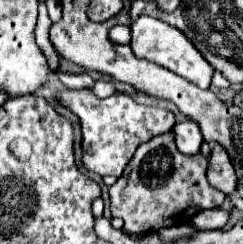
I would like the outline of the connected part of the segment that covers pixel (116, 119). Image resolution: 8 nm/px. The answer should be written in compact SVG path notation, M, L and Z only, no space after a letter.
M67 89L67 91L57 91L55 99L79 117L79 125L83 133L81 163L85 169L101 177L103 175L119 177L141 143L149 141L151 137L169 133L175 125L175 115L171 111L153 105L141 105L133 97L123 93L117 93L107 99L99 99L89 89L79 89L79 91Z

